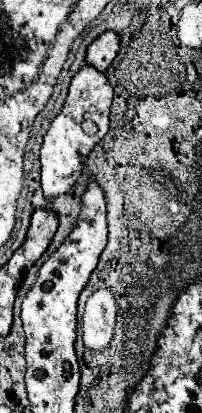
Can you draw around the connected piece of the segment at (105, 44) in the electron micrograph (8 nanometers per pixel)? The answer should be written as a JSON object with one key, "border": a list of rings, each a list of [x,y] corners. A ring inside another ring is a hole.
{"border":[[[107,30],[103,32],[101,36],[97,36],[91,46],[87,48],[87,58],[85,62],[101,72],[105,72],[111,64],[111,60],[115,58],[117,50],[119,50],[119,44],[121,44],[121,36],[113,30]]]}

